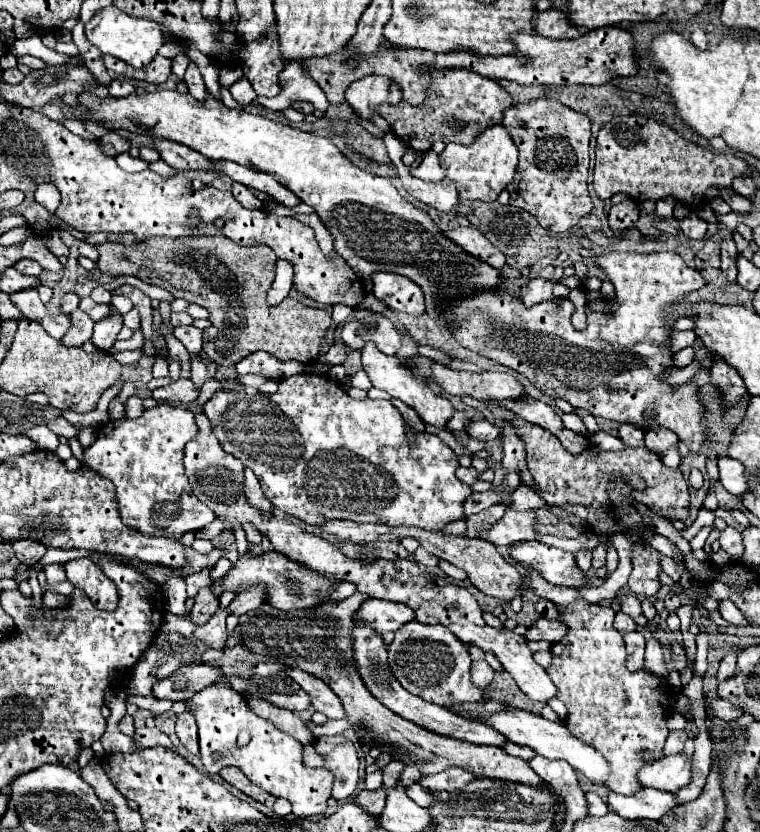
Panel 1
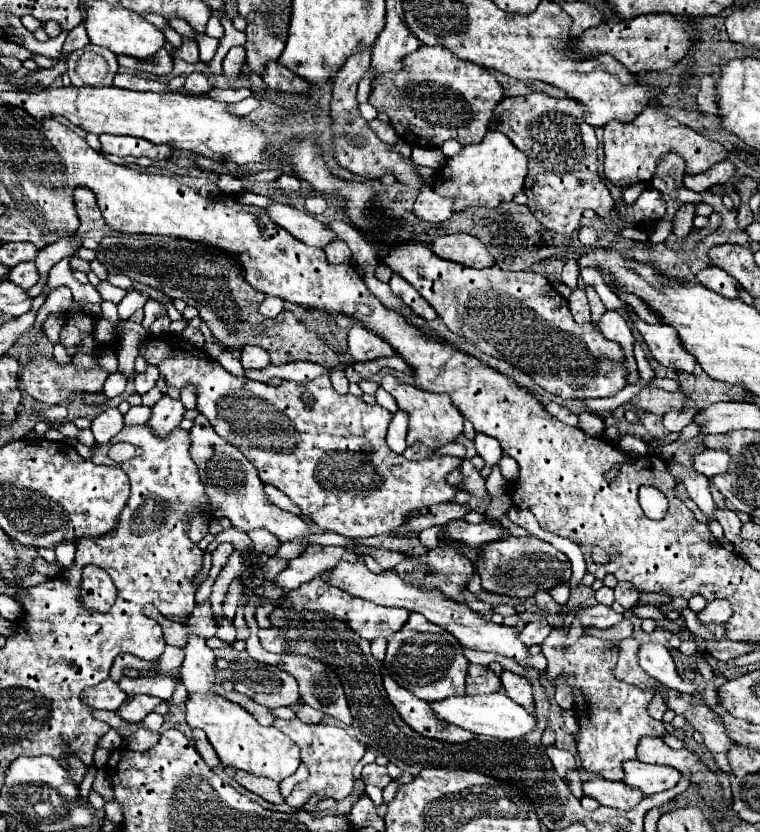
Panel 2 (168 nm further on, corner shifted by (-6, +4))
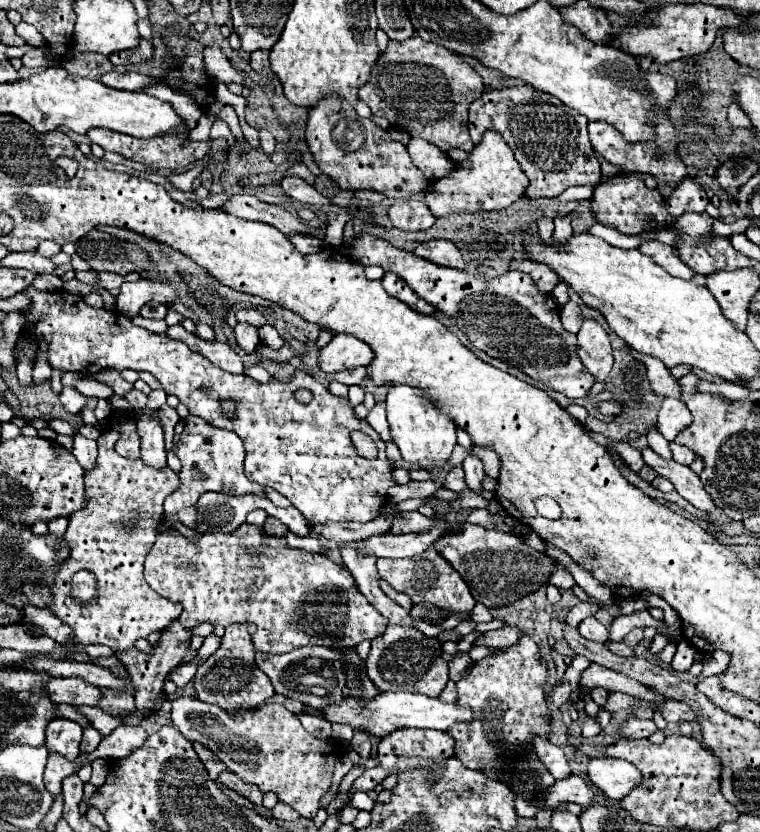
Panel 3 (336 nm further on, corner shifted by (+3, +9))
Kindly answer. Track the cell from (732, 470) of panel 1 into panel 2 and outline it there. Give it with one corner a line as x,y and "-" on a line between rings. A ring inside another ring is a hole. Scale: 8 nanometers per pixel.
707,449
707,451
701,451
693,457
693,465
695,465
695,471
703,473
705,477
715,477
715,475
723,475
727,471
731,463
731,455
729,451
721,451
721,449

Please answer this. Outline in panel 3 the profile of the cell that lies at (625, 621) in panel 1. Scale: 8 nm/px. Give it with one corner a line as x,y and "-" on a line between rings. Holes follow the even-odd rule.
594,616
582,620
578,626
578,632
580,632
580,636
584,636
586,640
592,640
592,642
604,644
608,640
608,630

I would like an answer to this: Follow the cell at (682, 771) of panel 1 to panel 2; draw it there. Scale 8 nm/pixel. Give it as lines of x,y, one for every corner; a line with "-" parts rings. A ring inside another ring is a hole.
637,759
625,763
623,781
631,787
639,787
645,795
673,789
679,779
681,779
681,773
669,765
649,765

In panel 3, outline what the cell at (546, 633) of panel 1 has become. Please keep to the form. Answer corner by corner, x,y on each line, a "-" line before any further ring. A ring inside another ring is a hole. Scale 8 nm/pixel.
504,624
504,626
498,628
498,630
480,634
480,636
474,640
474,646
486,646
486,648
500,650
500,648
508,648
508,646
516,644
516,638
518,638
518,634
516,634
516,630
512,630
512,624

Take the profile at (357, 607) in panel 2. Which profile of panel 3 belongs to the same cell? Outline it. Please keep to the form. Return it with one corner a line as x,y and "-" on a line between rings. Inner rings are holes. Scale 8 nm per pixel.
244,524
232,534
202,534
196,540
164,530
146,556
144,576
152,590
184,606
180,614
184,628
194,628
200,622
210,622
224,628
236,622
256,624
256,632
252,634
256,652
284,654
302,646
354,648
362,640
382,636
386,630
384,616
380,616
378,610
368,604
344,568
322,554
290,548
286,538
270,536
254,524

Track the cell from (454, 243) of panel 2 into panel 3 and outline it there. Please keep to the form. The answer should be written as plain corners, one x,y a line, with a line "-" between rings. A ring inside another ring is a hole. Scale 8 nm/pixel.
444,240
424,242
414,250
414,254
428,262
438,264
438,266
450,266
456,270
462,270
466,264
460,250
456,250
456,246
452,246
452,242
444,242

